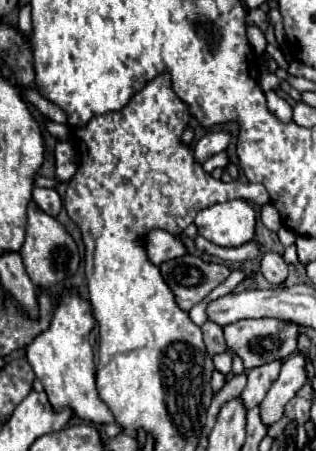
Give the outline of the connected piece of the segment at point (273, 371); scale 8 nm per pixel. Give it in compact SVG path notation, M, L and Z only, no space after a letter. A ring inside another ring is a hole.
M273 360L273 362L267 362L265 366L257 366L247 372L247 386L241 392L245 408L253 408L263 402L267 390L279 376L279 370L281 370L281 360Z

